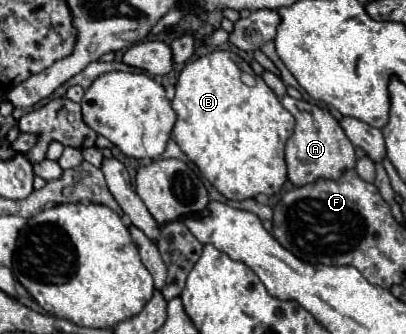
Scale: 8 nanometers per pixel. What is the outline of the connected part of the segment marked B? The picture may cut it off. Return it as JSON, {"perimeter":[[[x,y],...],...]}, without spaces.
{"perimeter":[[[216,50],[194,62],[188,62],[176,82],[176,96],[172,108],[178,114],[174,126],[174,140],[182,152],[198,166],[200,174],[228,200],[246,200],[258,194],[276,194],[286,182],[284,144],[294,130],[294,116],[280,104],[266,82],[256,76],[240,56]]]}

